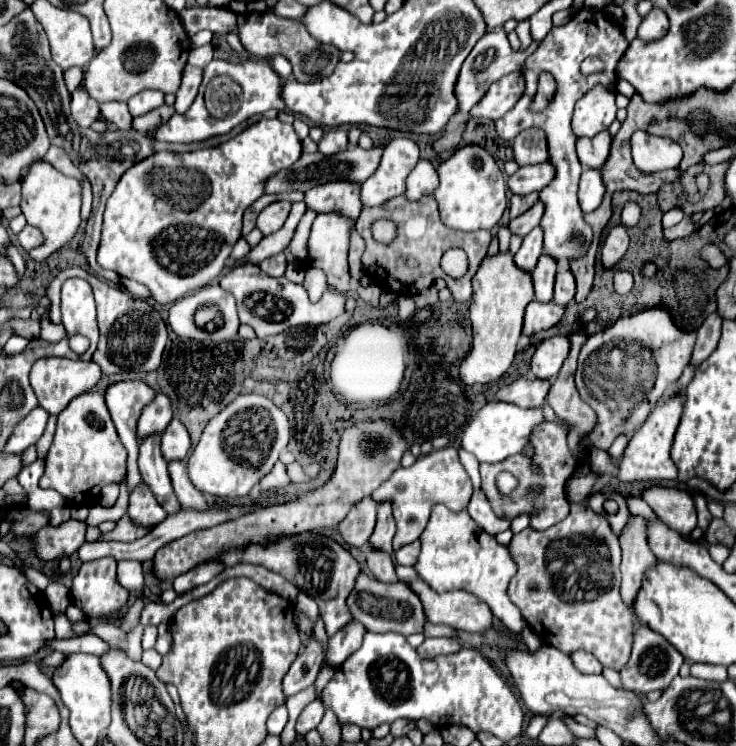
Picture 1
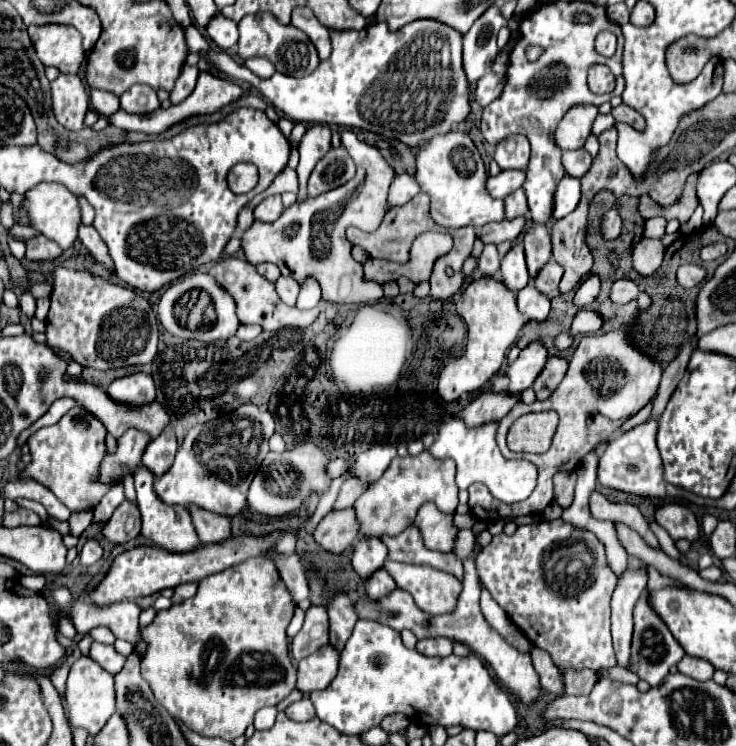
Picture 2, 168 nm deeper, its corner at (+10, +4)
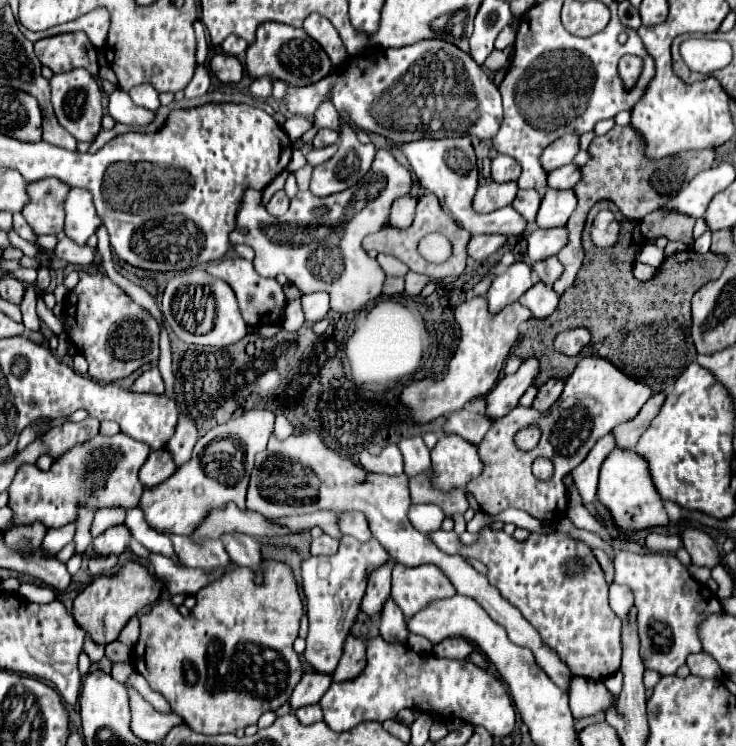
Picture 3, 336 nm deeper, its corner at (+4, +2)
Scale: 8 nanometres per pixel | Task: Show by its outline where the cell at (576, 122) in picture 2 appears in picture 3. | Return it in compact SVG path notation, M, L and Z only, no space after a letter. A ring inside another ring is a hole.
M570 133L570 135L556 139L556 143L544 149L544 153L540 155L540 165L546 173L550 173L562 165L572 163L576 153L578 153L578 135Z

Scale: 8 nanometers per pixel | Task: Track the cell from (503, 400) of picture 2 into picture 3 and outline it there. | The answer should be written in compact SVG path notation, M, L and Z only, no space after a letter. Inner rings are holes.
M462 409L462 411L450 413L446 417L442 431L444 431L444 435L458 435L458 437L464 437L466 441L470 441L472 445L478 445L490 425L492 425L492 421L486 415L478 415L478 413Z

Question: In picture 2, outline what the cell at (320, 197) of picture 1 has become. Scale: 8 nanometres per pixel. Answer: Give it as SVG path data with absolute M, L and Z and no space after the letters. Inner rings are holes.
M330 149L324 159L314 167L308 179L308 195L318 197L326 191L332 191L352 179L356 173L354 161L346 149Z

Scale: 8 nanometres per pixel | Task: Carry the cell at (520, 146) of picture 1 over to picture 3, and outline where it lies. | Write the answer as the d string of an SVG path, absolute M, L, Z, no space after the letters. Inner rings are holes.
M498 155L498 157L492 159L490 177L492 177L492 181L496 181L496 183L516 181L516 179L520 177L520 165L518 165L518 161L514 161L512 157Z

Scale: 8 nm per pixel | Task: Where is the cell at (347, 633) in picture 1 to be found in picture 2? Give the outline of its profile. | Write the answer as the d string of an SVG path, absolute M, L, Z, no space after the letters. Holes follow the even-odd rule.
M328 643L326 647L320 647L314 655L302 659L298 663L298 689L302 693L310 693L314 689L324 689L338 671L340 653L338 649Z

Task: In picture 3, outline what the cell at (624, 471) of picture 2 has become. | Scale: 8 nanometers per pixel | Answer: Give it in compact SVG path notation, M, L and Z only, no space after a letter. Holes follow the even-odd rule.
M614 449L602 463L600 469L600 483L598 483L598 501L610 511L610 517L614 525L618 527L620 533L626 537L644 529L652 527L664 527L668 525L668 515L664 511L664 501L656 493L650 473L648 473L648 463L638 457L634 451L622 451Z

